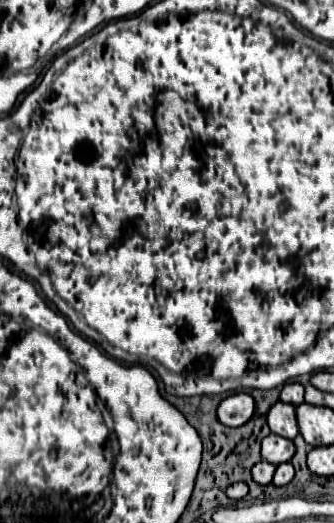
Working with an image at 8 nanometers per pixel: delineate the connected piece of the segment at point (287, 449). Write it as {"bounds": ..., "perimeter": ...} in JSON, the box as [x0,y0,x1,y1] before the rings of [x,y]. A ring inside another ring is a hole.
{"bounds":[261,435,295,465],"perimeter":[[[269,435],[261,443],[261,457],[273,465],[281,465],[291,461],[295,455],[295,445],[293,441],[279,437],[279,435]]]}

